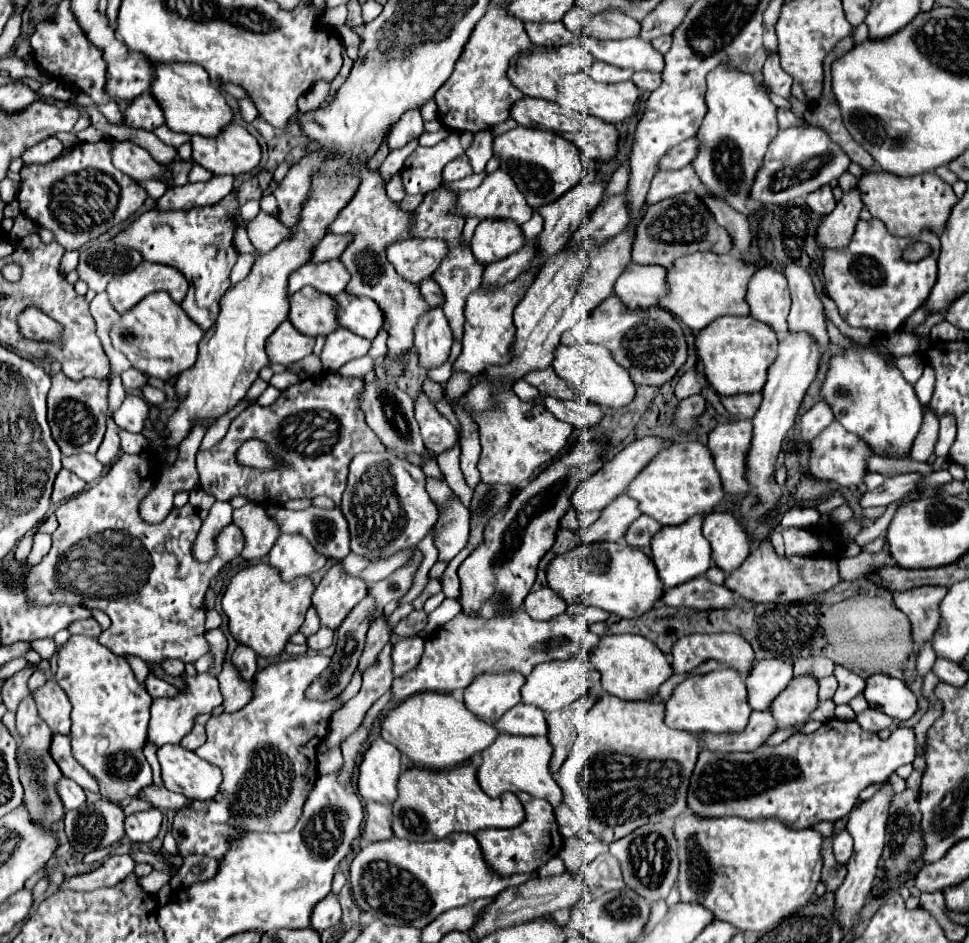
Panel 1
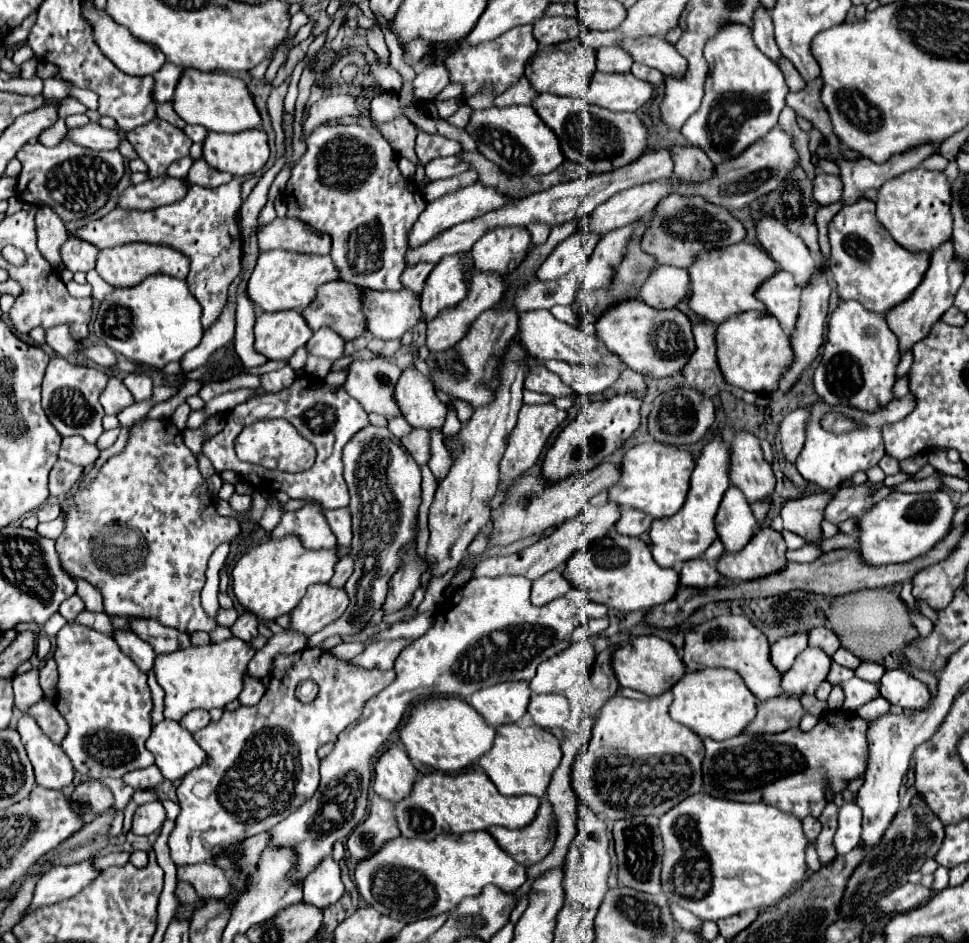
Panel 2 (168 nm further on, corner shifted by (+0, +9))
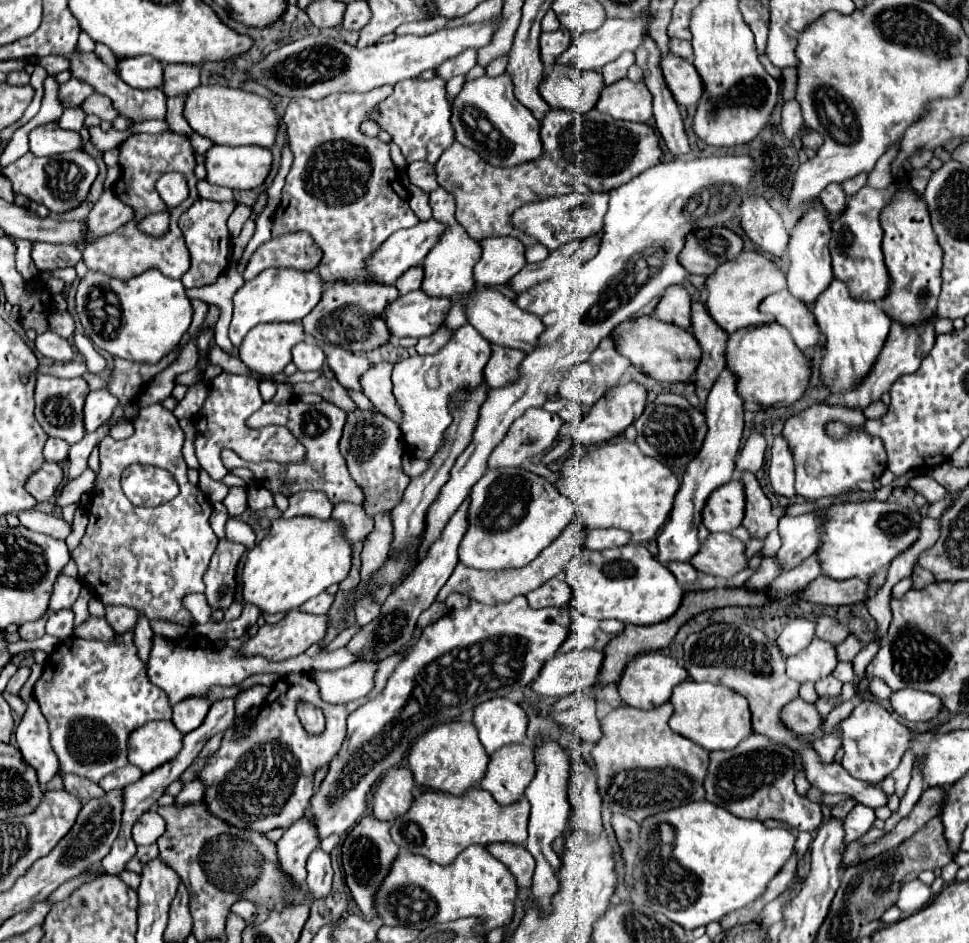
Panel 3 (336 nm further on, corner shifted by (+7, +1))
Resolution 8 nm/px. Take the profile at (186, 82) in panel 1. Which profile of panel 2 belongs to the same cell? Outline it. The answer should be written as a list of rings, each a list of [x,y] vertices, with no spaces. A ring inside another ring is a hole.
[[[184,68],[178,86],[174,90],[174,112],[186,124],[198,124],[212,132],[240,132],[246,128],[260,128],[262,120],[254,106],[254,100],[240,78],[224,72],[200,72],[196,68]]]

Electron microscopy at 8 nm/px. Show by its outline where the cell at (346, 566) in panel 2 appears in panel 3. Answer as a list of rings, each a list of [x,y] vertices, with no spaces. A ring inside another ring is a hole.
[[[321,592],[319,596],[307,600],[299,610],[307,612],[307,614],[327,614],[331,604],[333,604],[333,596],[327,594],[327,592]]]

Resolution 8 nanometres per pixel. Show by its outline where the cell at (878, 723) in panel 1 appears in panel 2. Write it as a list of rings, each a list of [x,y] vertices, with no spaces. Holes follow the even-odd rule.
[[[852,678],[848,682],[842,684],[842,690],[846,694],[846,700],[844,700],[844,708],[846,710],[858,710],[860,706],[876,700],[880,696],[878,692],[878,684],[872,684],[872,682],[864,682],[860,678]]]

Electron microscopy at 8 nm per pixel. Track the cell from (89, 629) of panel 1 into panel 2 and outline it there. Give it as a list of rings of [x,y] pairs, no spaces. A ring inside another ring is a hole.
[[[74,594],[72,598],[68,598],[68,600],[64,600],[64,604],[60,604],[60,614],[66,618],[66,622],[74,622],[76,620],[76,616],[80,614],[80,612],[84,612],[84,602]]]

